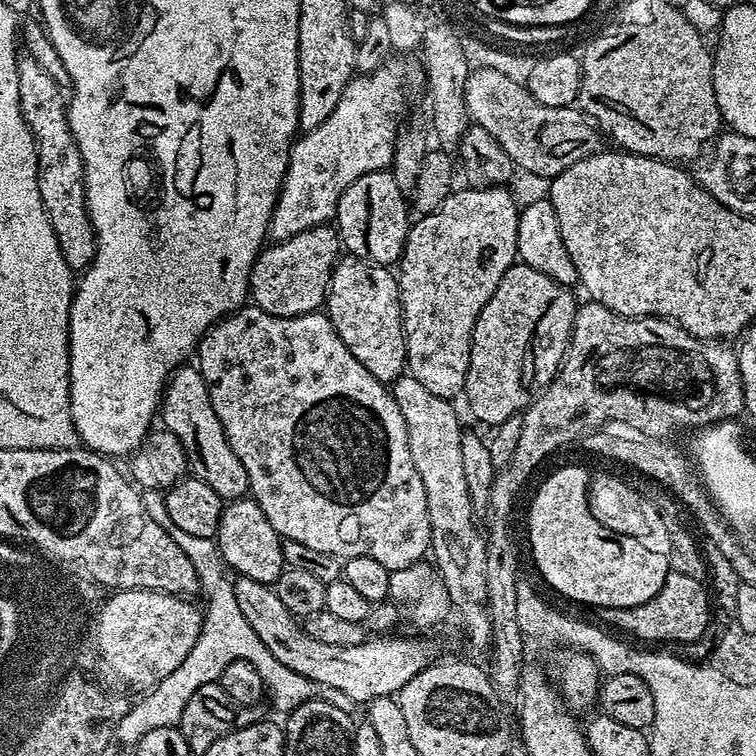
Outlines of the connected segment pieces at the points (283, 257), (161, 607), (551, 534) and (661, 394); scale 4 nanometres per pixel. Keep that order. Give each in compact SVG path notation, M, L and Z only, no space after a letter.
M323 226L294 234L288 240L277 240L269 243L256 257L252 273L248 279L250 300L255 307L266 310L266 314L275 316L305 316L307 312L315 312L327 301L328 283L336 261L341 259L342 245L339 235L332 226Z
M113 591L107 597L103 615L100 615L100 648L108 656L108 664L132 680L132 690L146 690L151 687L147 672L154 673L156 680L166 674L174 674L186 654L194 648L194 642L200 633L202 612L192 605L191 599L182 596L170 596L167 592Z
M560 468L544 480L544 485L536 492L532 500L532 509L528 512L528 540L532 543L532 556L536 559L536 568L544 575L544 580L556 592L577 600L580 604L593 604L596 610L602 608L629 608L642 602L650 602L662 582L669 574L668 558L646 550L642 542L626 538L606 530L594 514L590 514L588 505L589 473L580 468Z
M595 302L581 303L576 309L574 326L572 327L572 337L568 340L568 349L564 355L564 360L560 363L560 369L556 372L555 378L545 386L537 395L536 399L524 409L522 415L522 430L518 439L518 446L514 449L513 457L507 468L521 468L526 475L531 477L535 473L535 468L547 458L551 452L556 452L559 448L568 448L571 445L571 438L577 433L587 433L589 430L599 429L606 425L609 413L618 417L630 417L636 423L635 431L648 435L650 439L671 441L674 436L687 433L695 428L705 427L708 424L718 423L720 420L731 420L739 417L744 412L744 395L742 394L742 378L740 377L740 367L736 361L737 353L732 352L724 342L709 342L699 340L698 337L689 334L685 328L672 323L671 320L663 319L659 316L620 316L617 312L611 312L606 306Z

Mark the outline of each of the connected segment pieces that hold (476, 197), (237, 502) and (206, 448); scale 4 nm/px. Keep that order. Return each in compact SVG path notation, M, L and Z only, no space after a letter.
M464 186L464 189L454 190L446 198L446 202L442 202L442 206L438 206L438 210L434 210L429 216L420 216L419 219L409 227L408 237L404 243L404 252L398 261L398 283L400 286L400 311L404 317L404 344L408 348L408 359L406 361L407 371L417 379L422 386L426 386L426 390L430 394L437 395L438 398L451 401L454 396L459 397L464 391L464 383L466 382L466 374L470 366L470 350L472 349L472 335L474 334L474 326L478 322L478 314L482 314L482 306L486 306L486 302L490 302L490 298L494 294L494 290L498 286L498 282L502 282L502 274L506 274L506 270L511 264L517 263L518 253L516 251L516 243L518 242L518 218L520 217L520 208L514 197L508 193L509 189L504 186L493 186L491 188L478 188L475 186Z
M233 499L221 514L220 528L215 537L220 546L220 554L224 557L225 565L233 573L269 586L275 585L286 567L284 548L280 545L281 533L274 530L267 511L255 499L240 499Z
M181 366L172 373L162 397L163 427L182 442L182 450L186 450L188 467L191 475L204 480L223 498L232 498L247 481L248 475L238 462L234 450L224 433L222 422L218 422L218 414L214 414L214 406L210 402L210 390L202 378L199 367Z

